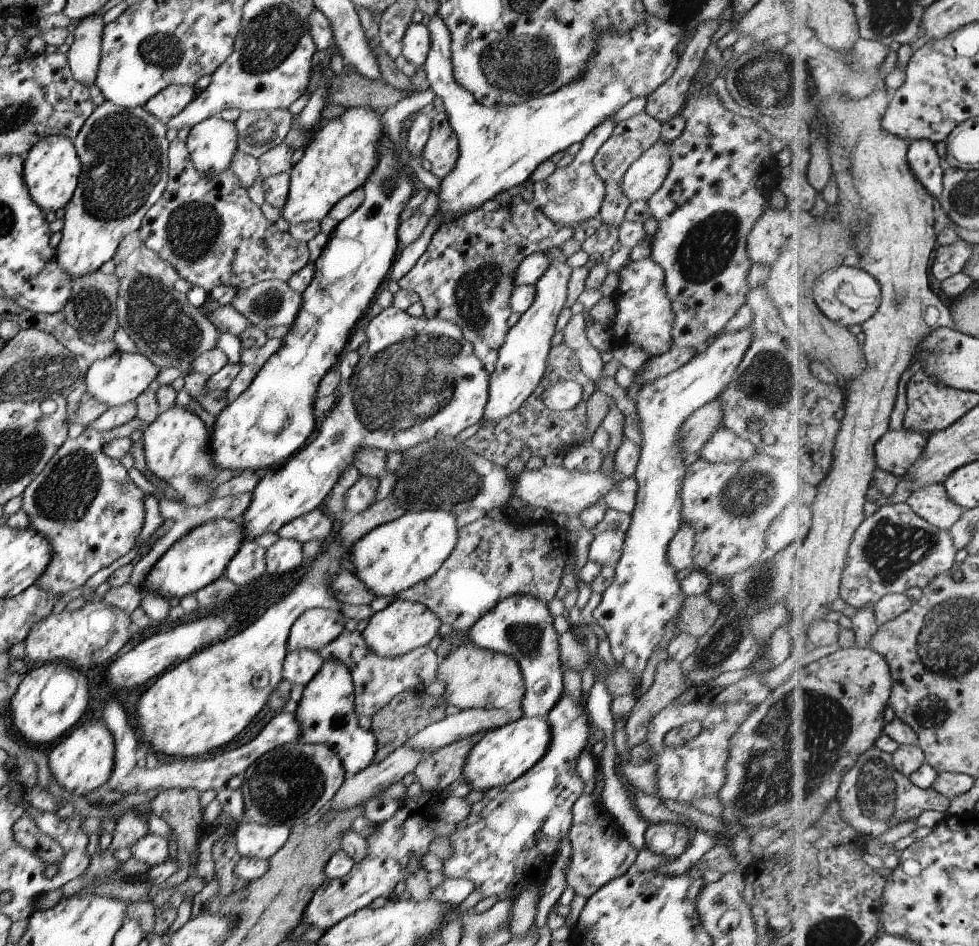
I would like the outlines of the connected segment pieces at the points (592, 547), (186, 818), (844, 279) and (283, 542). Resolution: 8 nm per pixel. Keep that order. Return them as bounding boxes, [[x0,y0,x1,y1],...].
[[588,530,624,566],[149,788,204,909],[813,266,881,326],[264,537,303,575]]

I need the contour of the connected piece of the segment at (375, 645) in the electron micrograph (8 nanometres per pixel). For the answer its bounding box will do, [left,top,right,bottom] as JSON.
[359,599,440,658]

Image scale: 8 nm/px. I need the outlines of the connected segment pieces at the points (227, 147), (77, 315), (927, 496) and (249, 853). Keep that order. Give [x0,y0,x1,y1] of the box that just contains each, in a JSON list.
[[184,117,238,174],[62,269,118,344],[906,484,963,529],[233,823,289,860]]

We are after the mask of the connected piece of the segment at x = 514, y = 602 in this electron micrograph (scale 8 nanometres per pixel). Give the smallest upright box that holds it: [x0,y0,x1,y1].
[467,594,563,718]

